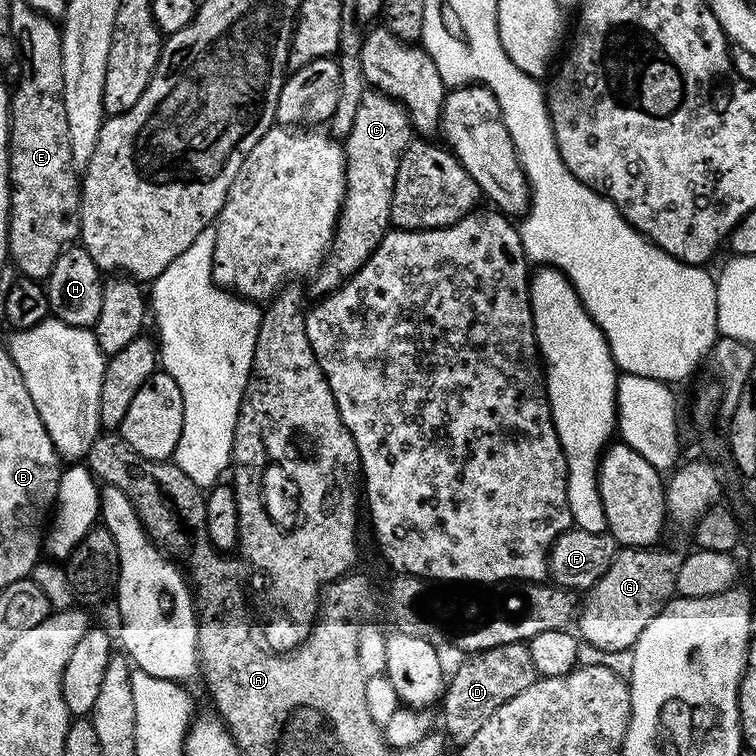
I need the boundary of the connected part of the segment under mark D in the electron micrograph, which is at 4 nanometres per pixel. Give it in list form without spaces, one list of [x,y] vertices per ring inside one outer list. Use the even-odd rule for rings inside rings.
[[[525,643],[496,646],[467,655],[464,660],[453,676],[451,673],[442,697],[443,729],[451,739],[456,738],[461,743],[469,741],[499,706],[505,705],[515,695],[522,694],[538,678]]]

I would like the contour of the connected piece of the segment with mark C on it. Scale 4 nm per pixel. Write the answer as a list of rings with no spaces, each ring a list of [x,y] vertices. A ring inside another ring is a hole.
[[[366,90],[354,114],[354,124],[350,127],[344,149],[344,205],[340,207],[340,217],[336,220],[336,234],[332,237],[332,247],[323,264],[311,281],[317,297],[323,298],[336,291],[349,276],[352,276],[374,254],[382,242],[384,233],[390,228],[390,198],[394,198],[394,178],[398,178],[398,162],[406,146],[414,139],[414,129],[406,110],[391,96],[375,90]]]

